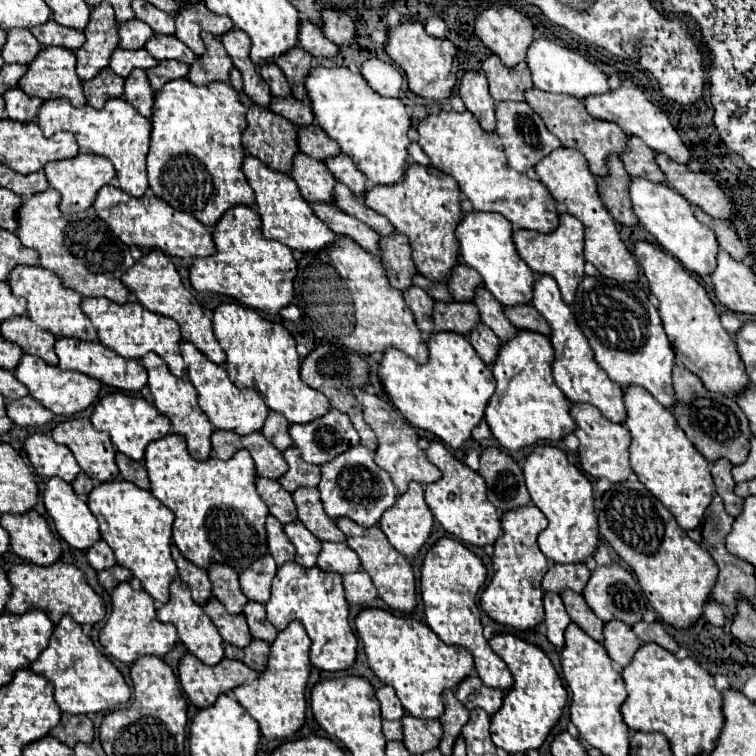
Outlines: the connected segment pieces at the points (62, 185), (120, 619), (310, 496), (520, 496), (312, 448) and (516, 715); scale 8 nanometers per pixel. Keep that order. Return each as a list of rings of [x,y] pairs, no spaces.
[[[79,153],[73,159],[51,161],[51,165],[43,167],[43,171],[47,175],[49,187],[53,187],[61,193],[59,209],[63,209],[65,215],[75,215],[75,213],[85,211],[87,207],[91,207],[95,193],[115,177],[115,169],[113,169],[111,161],[107,161],[99,155],[87,155],[87,153]]]
[[[119,583],[111,593],[111,615],[99,633],[99,643],[105,655],[133,663],[143,655],[165,655],[177,641],[177,629],[171,623],[159,623],[153,597],[143,589],[135,589],[131,583]]]
[[[299,487],[293,493],[293,501],[297,505],[297,515],[299,521],[319,539],[319,541],[333,541],[333,543],[343,543],[345,535],[339,531],[335,521],[327,517],[323,511],[319,491],[309,489],[309,487]]]
[[[487,447],[481,453],[479,473],[487,483],[487,497],[499,511],[529,505],[529,493],[519,465],[499,447]]]
[[[329,409],[323,417],[317,417],[315,421],[307,423],[307,425],[289,425],[289,435],[293,439],[293,445],[301,451],[301,459],[307,463],[315,463],[315,465],[323,465],[331,459],[335,459],[337,455],[341,455],[343,451],[359,445],[359,435],[353,429],[349,417],[337,409]]]
[[[497,633],[489,639],[491,649],[507,663],[513,673],[513,687],[507,689],[501,709],[491,717],[491,739],[507,753],[525,753],[543,745],[551,727],[563,713],[567,691],[553,669],[549,657],[535,645],[515,637],[513,633]]]

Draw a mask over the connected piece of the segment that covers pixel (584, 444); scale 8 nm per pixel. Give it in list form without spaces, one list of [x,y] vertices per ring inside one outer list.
[[[573,403],[571,405],[571,417],[575,419],[575,435],[579,439],[579,461],[585,473],[589,473],[591,477],[599,479],[605,477],[611,483],[617,481],[625,481],[631,477],[631,465],[629,465],[629,453],[627,447],[631,443],[629,431],[621,425],[621,423],[611,423],[609,419],[605,419],[599,409],[595,409],[593,405],[587,403]]]

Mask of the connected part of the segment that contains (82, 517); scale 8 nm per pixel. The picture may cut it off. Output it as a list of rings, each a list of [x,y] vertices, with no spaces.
[[[51,477],[45,483],[43,503],[49,517],[55,523],[57,533],[75,549],[87,549],[93,545],[99,535],[99,525],[87,503],[81,501],[69,483],[59,477]]]

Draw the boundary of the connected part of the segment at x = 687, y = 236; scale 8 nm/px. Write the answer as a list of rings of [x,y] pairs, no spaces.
[[[631,177],[629,197],[639,223],[659,241],[665,251],[669,251],[677,261],[681,261],[685,269],[697,273],[699,277],[711,275],[711,271],[715,269],[715,255],[719,251],[715,233],[695,219],[691,205],[679,193],[675,193],[667,185],[659,185],[643,177]]]

